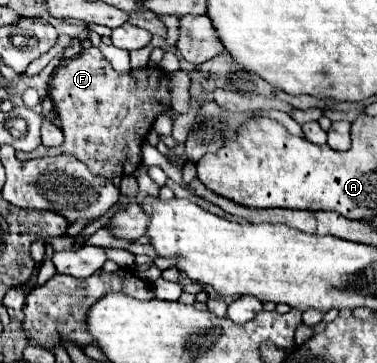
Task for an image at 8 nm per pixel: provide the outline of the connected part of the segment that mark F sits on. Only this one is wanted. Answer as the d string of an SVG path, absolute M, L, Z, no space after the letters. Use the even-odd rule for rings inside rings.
M97 47L83 49L77 57L65 59L65 65L57 67L49 83L49 97L53 99L53 107L59 115L61 131L65 135L65 143L57 147L57 151L75 153L75 157L87 163L91 173L107 177L109 181L113 181L115 177L129 177L137 171L137 167L141 165L141 147L159 115L167 113L173 121L177 119L177 113L171 107L171 79L165 71L161 71L155 65L147 65L131 69L127 73L119 73L107 63L107 59L101 55Z

